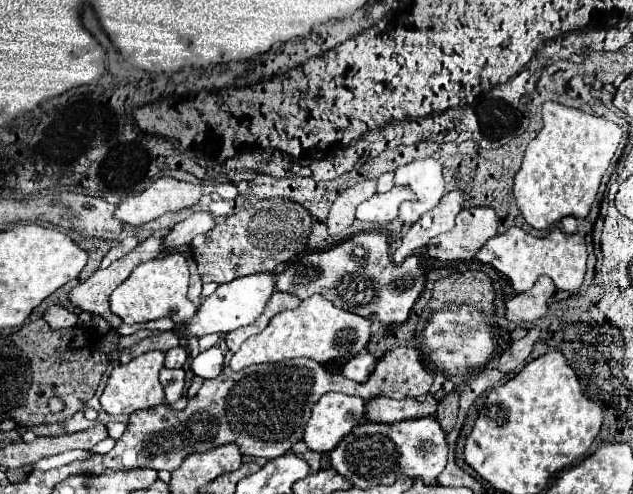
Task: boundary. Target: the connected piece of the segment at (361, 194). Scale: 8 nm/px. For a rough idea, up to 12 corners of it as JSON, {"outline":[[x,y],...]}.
{"outline":[[377,180],[343,190],[327,216],[331,238],[353,224],[357,204],[375,194]]}

